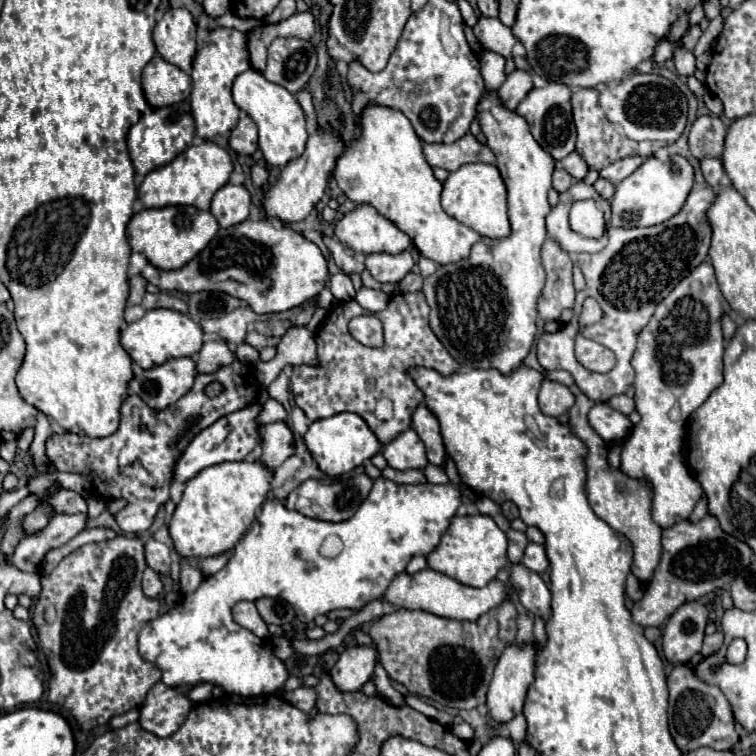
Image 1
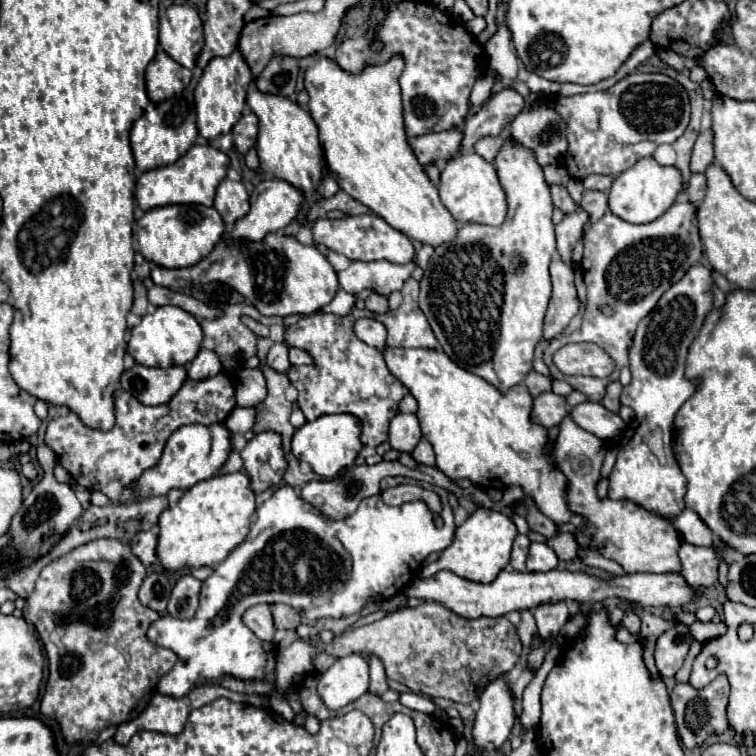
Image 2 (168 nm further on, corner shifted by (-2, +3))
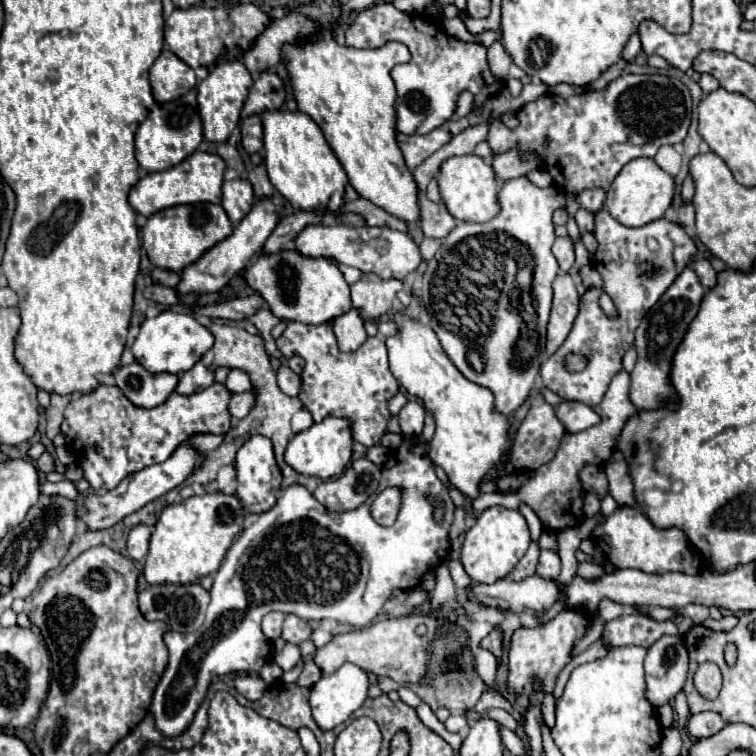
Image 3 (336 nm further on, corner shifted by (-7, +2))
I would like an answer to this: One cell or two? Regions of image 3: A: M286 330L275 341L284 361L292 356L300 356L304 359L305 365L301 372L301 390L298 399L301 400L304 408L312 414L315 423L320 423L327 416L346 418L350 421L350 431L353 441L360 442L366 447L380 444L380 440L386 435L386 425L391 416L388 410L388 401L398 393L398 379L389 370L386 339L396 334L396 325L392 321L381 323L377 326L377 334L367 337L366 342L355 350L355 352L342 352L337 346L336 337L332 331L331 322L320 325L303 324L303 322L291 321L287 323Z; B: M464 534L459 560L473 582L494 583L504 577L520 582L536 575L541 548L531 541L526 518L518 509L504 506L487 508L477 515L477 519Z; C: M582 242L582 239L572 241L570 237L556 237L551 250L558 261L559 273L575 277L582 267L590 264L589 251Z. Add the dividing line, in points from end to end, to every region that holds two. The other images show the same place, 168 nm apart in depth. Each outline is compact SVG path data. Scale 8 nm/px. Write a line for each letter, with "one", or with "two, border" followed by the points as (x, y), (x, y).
A: one
B: two, border (531, 541), (523, 556), (508, 574), (509, 576)
C: two, border (573, 241), (574, 261), (568, 272)

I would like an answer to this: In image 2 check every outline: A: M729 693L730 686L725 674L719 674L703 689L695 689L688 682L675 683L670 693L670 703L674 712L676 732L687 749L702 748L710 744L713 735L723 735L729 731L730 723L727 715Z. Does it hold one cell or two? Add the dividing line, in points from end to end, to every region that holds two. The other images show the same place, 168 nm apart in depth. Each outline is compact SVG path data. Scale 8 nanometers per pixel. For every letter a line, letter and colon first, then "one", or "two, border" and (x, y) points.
A: one

